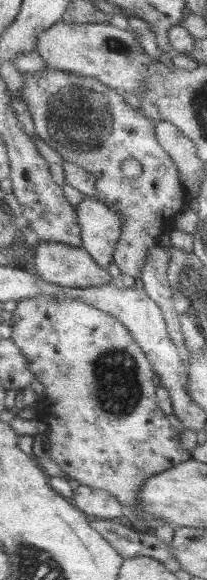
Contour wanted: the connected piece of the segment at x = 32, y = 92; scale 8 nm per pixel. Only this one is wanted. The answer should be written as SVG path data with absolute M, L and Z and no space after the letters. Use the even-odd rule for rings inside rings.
M49 67L42 74L26 75L23 93L24 99L30 106L38 135L45 139L53 149L60 151L66 160L91 171L99 180L97 198L124 213L126 224L114 261L121 269L121 273L137 279L141 278L152 247L159 245L161 234L167 230L177 229L174 219L189 202L184 181L185 175L158 138L157 125L143 111L133 109L125 101L123 94L105 85L105 82L99 78L90 78L59 68ZM128 159L138 159L142 163L143 175L135 179L129 179L125 175L123 169Z

